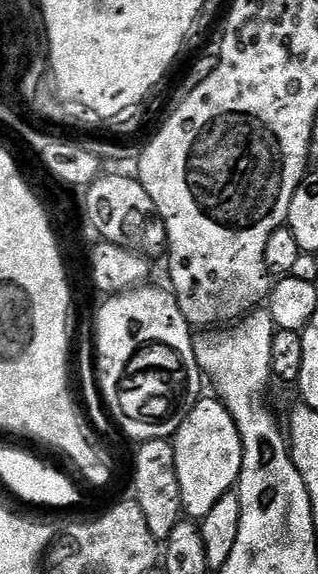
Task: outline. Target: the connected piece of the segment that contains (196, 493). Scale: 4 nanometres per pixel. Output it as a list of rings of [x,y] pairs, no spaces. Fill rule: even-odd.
[[[203,396],[192,407],[192,411],[184,419],[177,433],[173,434],[174,458],[176,459],[176,479],[180,483],[180,495],[182,496],[182,508],[185,516],[190,519],[201,519],[220,503],[220,499],[237,486],[238,476],[242,470],[242,440],[240,431],[232,419],[230,412],[222,406],[222,402],[213,396]]]

